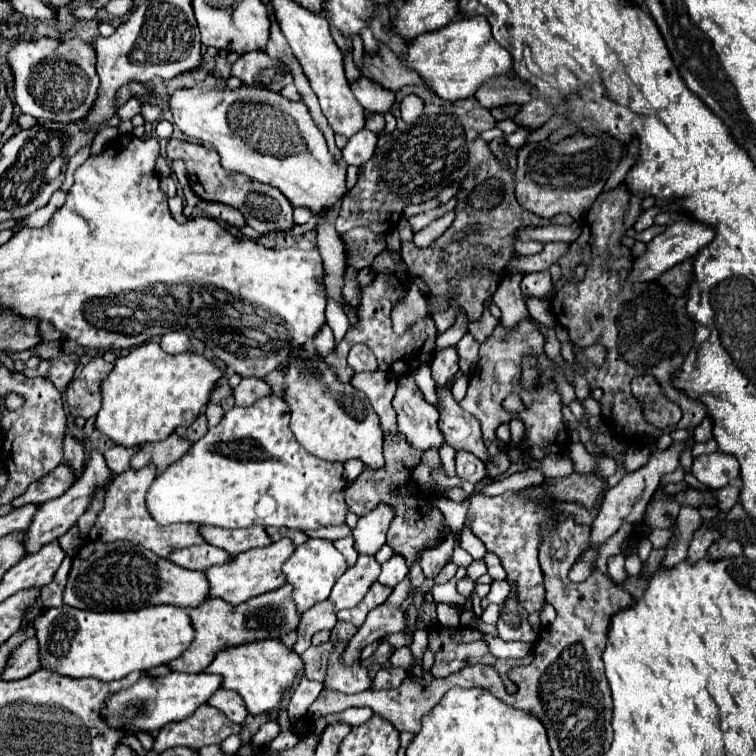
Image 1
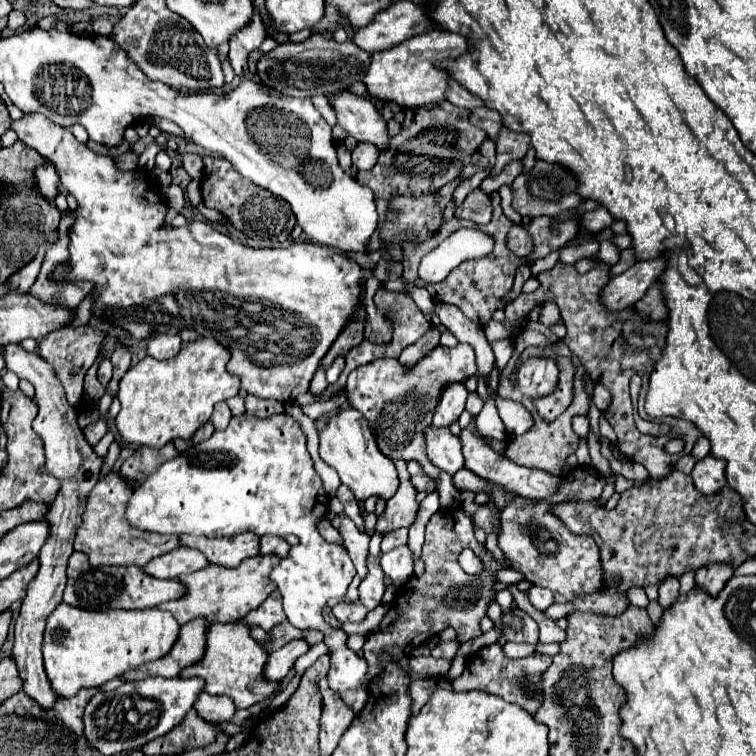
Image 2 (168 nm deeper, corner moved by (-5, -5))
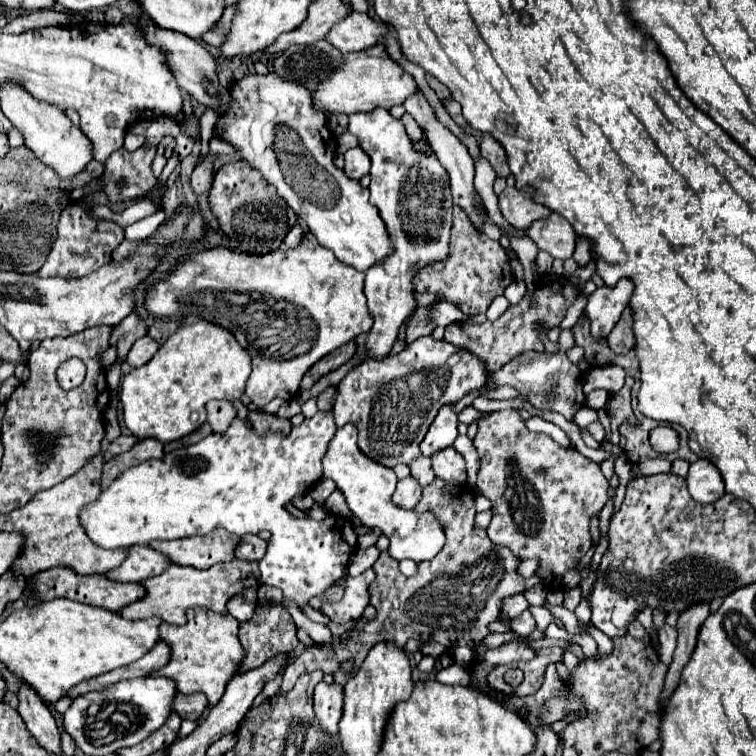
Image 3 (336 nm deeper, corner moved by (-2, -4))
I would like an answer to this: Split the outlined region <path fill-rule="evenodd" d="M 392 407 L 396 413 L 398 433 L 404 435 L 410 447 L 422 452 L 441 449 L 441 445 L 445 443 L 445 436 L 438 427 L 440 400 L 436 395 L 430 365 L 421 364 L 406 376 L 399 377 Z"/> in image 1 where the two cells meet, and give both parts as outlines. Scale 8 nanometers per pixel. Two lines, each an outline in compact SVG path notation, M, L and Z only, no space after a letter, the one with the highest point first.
M420 365L410 372L412 378L415 379L415 384L424 394L424 399L437 410L440 409L440 400L436 395L436 386L431 375L430 365Z
M411 374L399 377L392 400L398 433L404 435L410 447L425 452L439 450L445 443L438 422L440 410L424 399Z

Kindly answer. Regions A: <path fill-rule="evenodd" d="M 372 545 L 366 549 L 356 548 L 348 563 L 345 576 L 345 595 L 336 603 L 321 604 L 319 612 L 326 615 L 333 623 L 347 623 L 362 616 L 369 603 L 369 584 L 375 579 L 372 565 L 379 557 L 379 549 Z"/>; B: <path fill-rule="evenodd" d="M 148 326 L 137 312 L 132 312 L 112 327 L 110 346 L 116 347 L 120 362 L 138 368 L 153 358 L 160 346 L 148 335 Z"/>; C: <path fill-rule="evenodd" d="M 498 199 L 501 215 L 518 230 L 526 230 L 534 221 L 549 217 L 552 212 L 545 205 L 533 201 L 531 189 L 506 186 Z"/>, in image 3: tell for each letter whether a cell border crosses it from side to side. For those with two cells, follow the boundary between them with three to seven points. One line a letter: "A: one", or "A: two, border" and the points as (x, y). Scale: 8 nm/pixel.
A: two, border (371, 568), (369, 567), (356, 575), (347, 573)
B: two, border (147, 334), (145, 333), (141, 336), (130, 347), (123, 359), (124, 361)
C: one

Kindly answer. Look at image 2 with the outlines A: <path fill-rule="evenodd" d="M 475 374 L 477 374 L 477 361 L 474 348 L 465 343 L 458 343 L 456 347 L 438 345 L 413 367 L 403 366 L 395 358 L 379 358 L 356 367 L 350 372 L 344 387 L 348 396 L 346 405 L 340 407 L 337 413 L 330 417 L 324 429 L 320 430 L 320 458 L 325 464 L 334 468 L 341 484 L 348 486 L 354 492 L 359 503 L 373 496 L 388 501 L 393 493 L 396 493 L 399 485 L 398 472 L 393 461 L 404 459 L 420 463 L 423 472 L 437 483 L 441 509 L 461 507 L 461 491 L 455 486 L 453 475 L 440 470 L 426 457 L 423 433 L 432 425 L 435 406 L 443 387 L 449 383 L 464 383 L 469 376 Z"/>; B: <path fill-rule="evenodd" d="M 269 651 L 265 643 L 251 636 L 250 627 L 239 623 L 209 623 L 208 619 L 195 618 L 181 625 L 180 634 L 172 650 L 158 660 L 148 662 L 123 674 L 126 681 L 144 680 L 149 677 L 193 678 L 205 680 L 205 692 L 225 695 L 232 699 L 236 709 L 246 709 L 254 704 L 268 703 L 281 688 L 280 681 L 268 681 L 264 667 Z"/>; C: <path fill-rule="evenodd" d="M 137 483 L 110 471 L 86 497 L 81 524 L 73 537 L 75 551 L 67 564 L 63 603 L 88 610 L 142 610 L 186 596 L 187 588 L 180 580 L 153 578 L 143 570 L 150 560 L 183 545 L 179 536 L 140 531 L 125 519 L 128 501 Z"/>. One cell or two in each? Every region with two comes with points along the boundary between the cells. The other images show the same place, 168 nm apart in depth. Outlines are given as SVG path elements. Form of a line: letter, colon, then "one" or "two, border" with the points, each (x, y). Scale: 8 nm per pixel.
A: two, border (346, 404), (352, 406), (364, 416), (377, 446), (385, 455), (393, 460)
B: two, border (210, 624), (204, 641), (204, 652), (198, 660), (186, 667), (179, 674), (180, 676)
C: two, border (75, 551), (82, 551), (92, 566), (137, 564), (142, 567)

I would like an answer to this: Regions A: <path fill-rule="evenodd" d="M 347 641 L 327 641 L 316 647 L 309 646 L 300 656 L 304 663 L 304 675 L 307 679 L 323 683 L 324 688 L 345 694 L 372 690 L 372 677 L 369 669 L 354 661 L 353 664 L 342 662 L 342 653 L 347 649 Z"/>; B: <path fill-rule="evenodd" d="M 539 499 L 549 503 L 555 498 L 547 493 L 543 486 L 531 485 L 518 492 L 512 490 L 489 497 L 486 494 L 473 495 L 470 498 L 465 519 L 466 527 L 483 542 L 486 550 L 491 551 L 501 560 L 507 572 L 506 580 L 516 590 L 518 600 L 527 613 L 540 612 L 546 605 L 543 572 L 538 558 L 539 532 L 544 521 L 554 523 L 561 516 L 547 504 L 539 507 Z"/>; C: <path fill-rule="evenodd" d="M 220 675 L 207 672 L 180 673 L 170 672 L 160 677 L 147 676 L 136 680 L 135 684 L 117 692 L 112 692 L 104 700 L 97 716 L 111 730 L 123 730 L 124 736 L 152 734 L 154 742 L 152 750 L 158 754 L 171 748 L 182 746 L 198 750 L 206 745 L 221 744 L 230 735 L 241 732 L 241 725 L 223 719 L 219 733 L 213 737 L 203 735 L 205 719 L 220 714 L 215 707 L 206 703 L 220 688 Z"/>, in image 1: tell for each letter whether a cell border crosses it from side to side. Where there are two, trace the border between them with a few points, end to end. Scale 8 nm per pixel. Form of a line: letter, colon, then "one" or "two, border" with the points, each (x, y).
A: two, border (333, 649), (327, 657), (322, 681)
B: one
C: two, border (205, 703), (201, 704), (185, 718), (167, 723), (153, 735)

